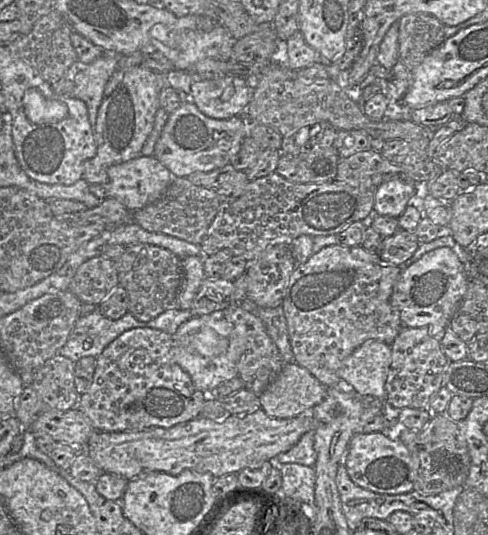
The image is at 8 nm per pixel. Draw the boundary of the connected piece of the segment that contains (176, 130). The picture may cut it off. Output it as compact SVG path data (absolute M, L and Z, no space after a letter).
M185 101L169 115L158 139L154 156L166 166L174 177L189 177L195 172L211 172L232 164L247 135L247 126L240 116L213 119L204 115L191 101Z

